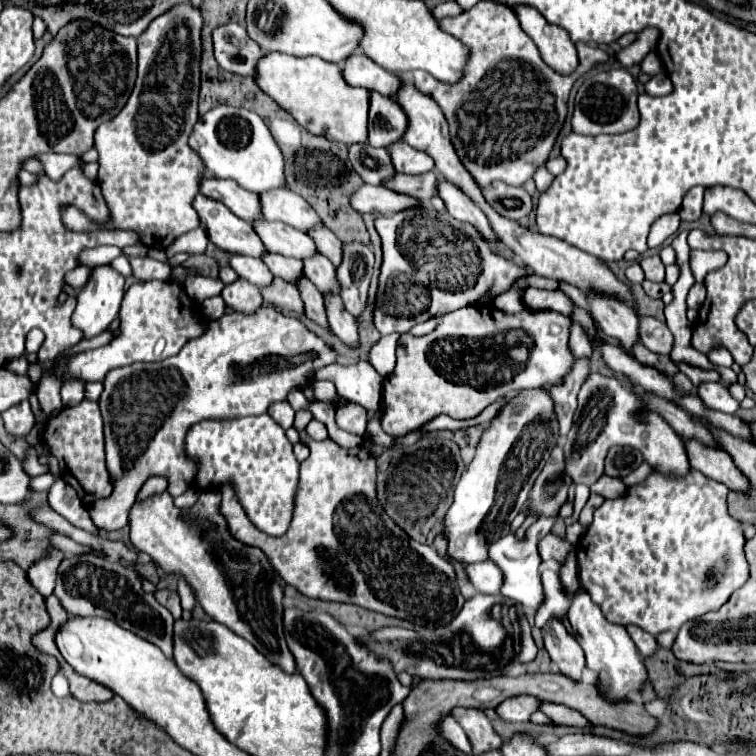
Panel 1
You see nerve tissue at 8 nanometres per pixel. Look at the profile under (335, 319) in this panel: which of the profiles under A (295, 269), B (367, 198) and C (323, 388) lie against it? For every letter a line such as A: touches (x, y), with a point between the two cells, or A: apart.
A: apart
B: apart
C: apart

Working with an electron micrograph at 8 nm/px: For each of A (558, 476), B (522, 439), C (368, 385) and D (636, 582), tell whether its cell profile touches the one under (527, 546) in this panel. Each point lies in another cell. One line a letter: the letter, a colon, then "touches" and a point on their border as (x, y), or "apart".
A: touches (547, 517)
B: touches (494, 541)
C: apart
D: apart

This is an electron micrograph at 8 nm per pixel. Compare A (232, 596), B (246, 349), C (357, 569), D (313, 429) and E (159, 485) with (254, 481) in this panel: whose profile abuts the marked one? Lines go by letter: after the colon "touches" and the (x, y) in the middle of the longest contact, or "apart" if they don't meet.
A: touches (210, 488)
B: touches (210, 419)
C: touches (250, 518)
D: apart
E: apart

